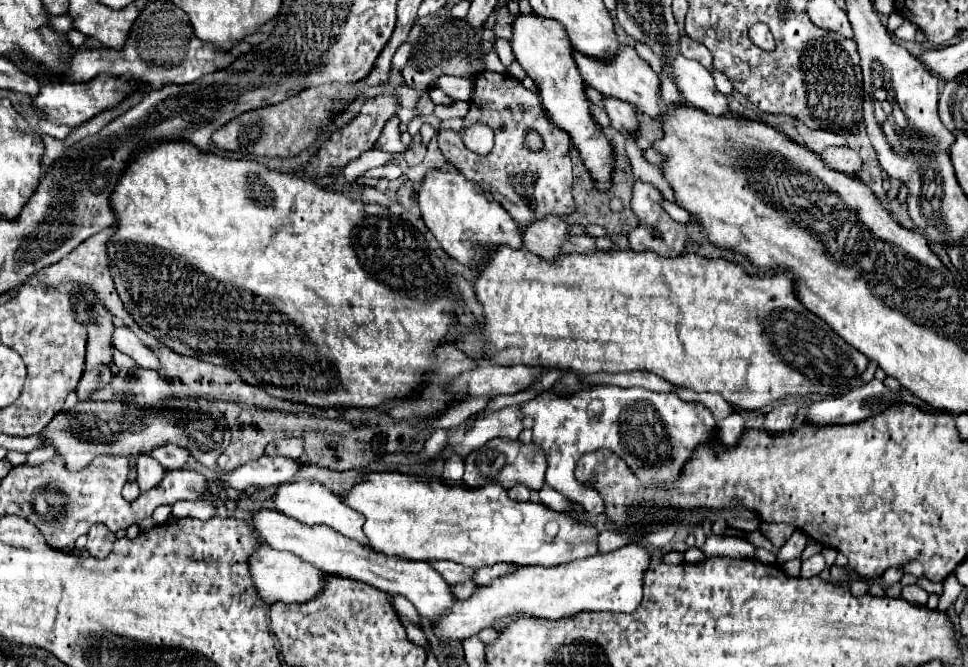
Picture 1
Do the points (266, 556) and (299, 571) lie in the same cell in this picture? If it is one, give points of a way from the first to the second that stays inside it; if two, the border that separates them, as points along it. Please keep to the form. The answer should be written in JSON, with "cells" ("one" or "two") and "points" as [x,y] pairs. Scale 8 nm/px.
{"cells":"one","points":[[283,563]]}

